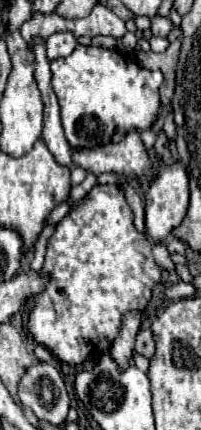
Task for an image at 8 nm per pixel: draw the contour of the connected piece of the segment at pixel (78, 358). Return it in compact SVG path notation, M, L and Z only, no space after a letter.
M97 184L91 188L91 192L81 198L77 202L77 206L55 226L55 232L51 234L49 242L47 242L47 254L45 254L45 264L43 264L43 270L41 270L41 276L47 278L47 286L41 294L33 296L31 302L33 302L33 308L29 312L29 318L27 318L27 330L31 332L33 340L41 346L45 346L57 360L69 364L69 366L81 366L85 360L89 358L101 358L105 352L109 352L113 340L117 338L119 330L121 330L121 322L123 322L123 316L129 314L129 312L143 312L151 300L151 294L153 294L153 288L161 282L161 268L155 264L153 260L153 254L151 254L151 242L147 240L145 234L139 234L133 226L133 212L125 200L125 194L121 190L119 184Z

